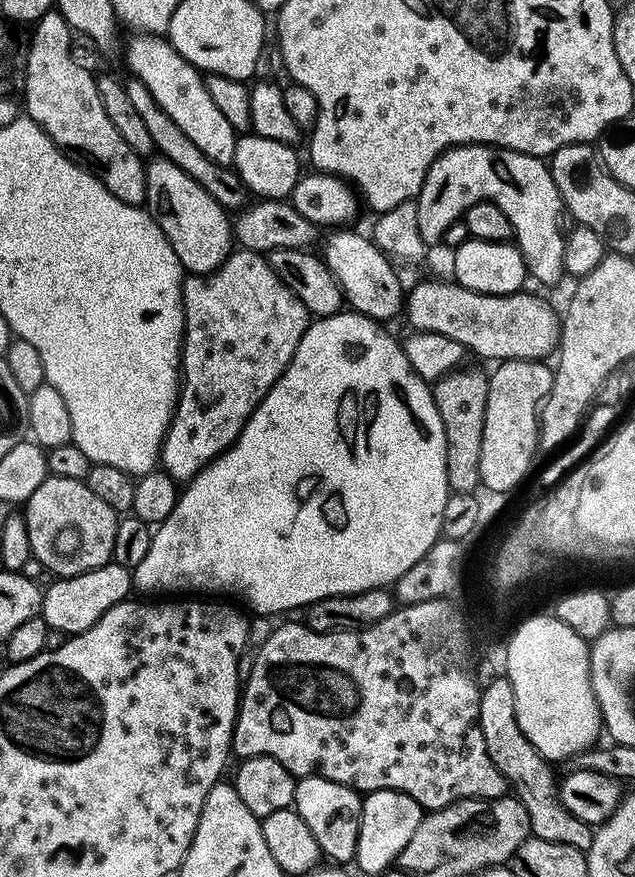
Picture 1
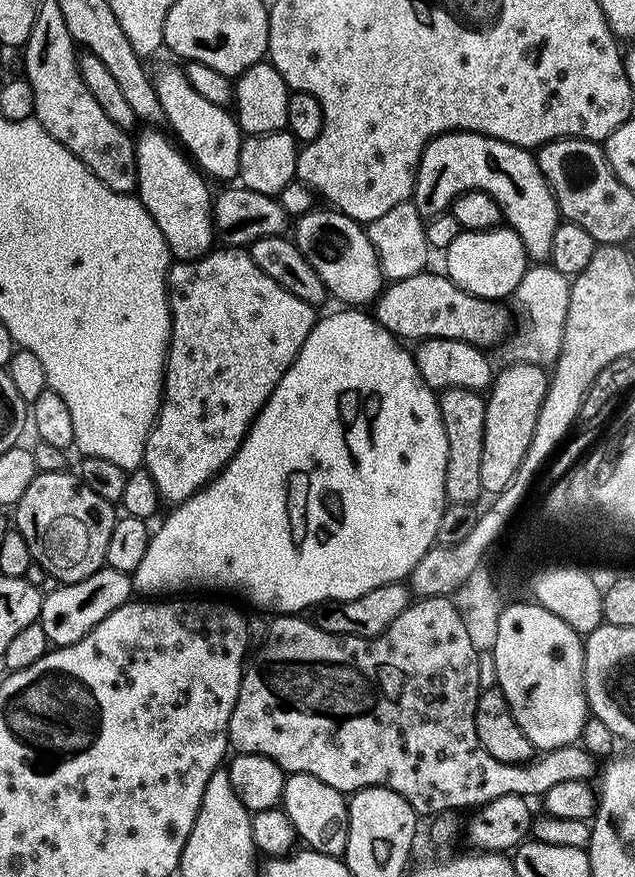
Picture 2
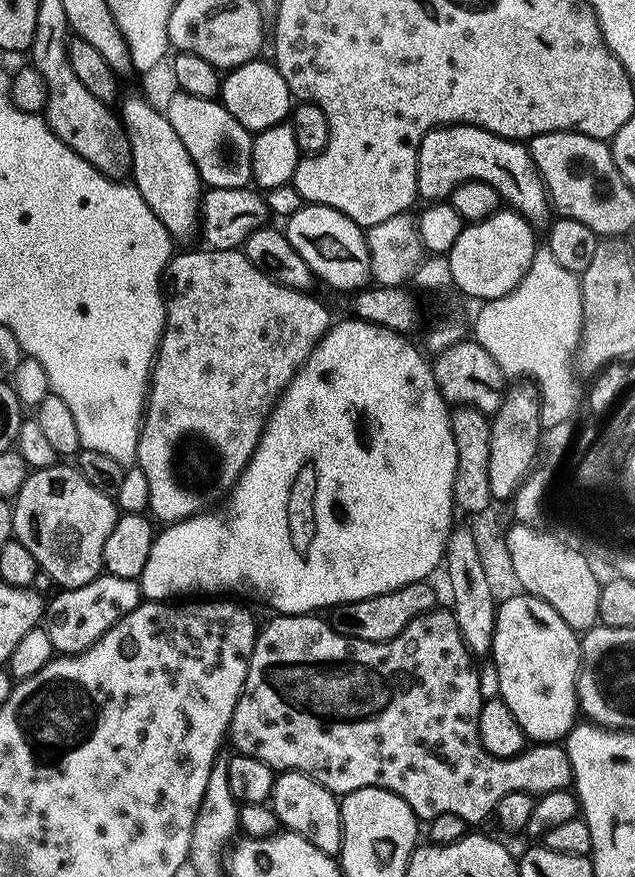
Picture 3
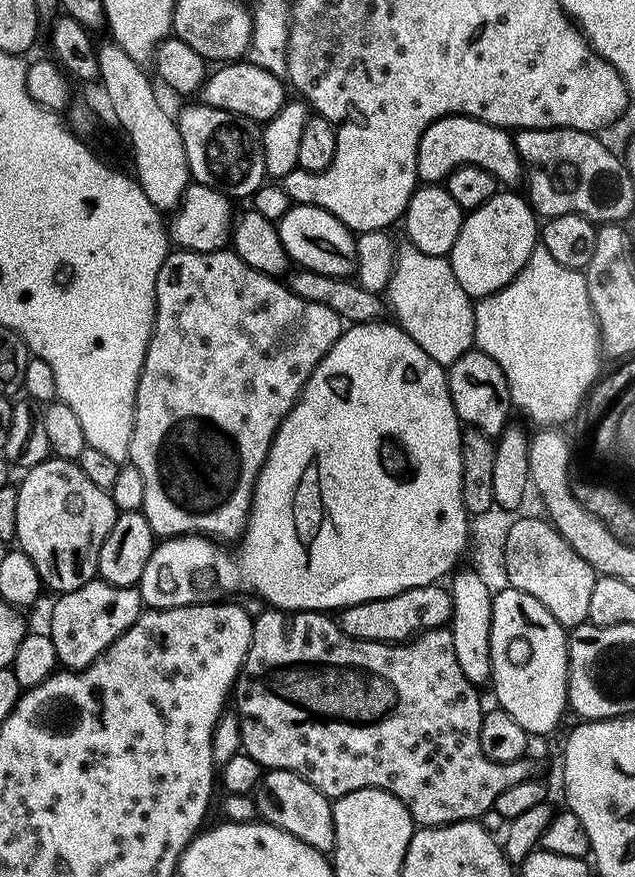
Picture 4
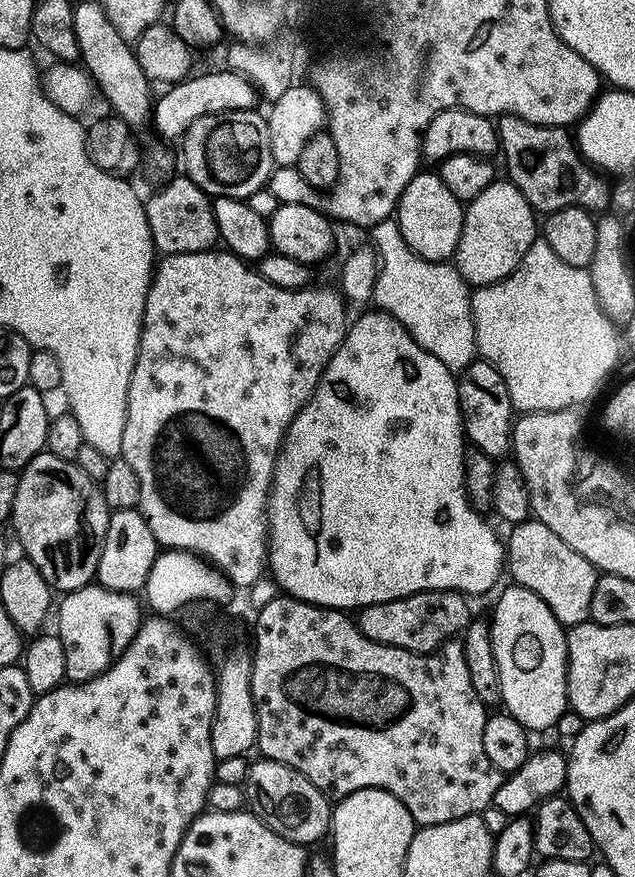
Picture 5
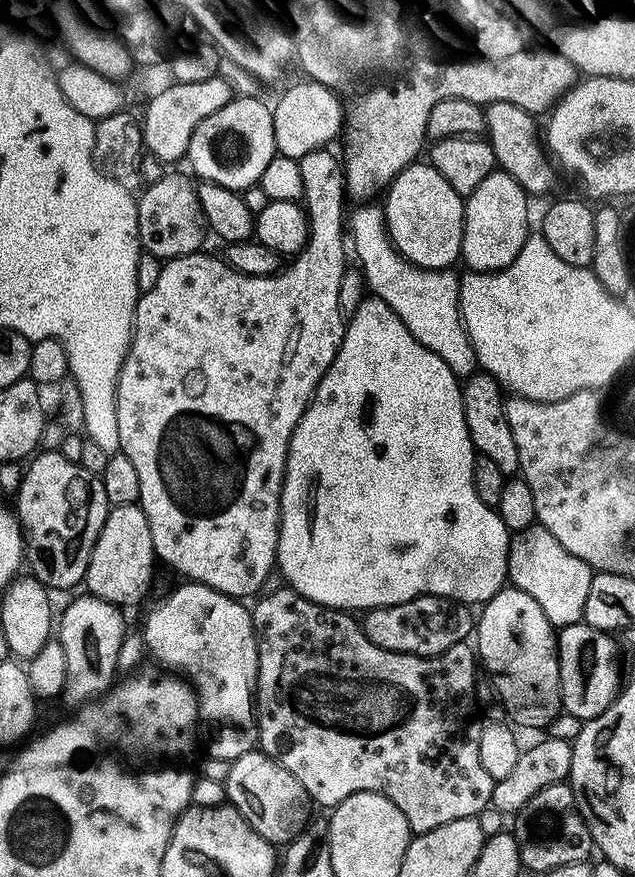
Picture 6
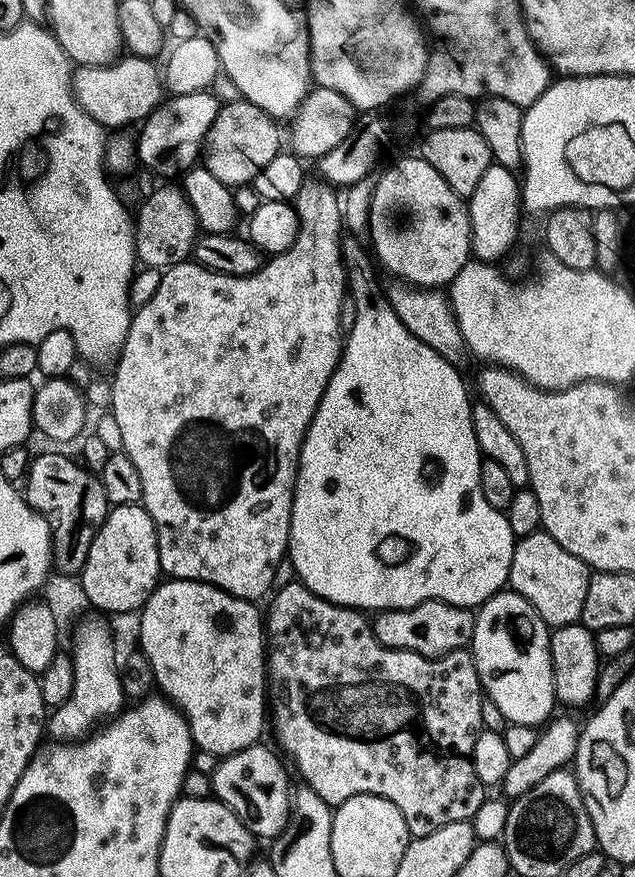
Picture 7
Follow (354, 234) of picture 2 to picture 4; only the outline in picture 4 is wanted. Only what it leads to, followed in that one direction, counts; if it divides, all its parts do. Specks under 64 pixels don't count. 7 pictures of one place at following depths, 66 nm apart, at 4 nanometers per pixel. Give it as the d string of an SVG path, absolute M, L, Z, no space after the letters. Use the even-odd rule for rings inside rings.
M292 204L289 212L284 217L279 217L278 227L282 246L286 246L286 254L293 265L301 268L309 268L318 274L330 274L331 276L351 277L356 271L356 239L357 237L345 226L341 220L334 218L326 210L309 204Z

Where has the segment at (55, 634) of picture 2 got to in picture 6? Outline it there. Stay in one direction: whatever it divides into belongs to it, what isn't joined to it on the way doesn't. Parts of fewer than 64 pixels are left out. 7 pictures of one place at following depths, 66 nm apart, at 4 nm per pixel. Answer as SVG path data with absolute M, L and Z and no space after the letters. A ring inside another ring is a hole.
M91 594L83 595L70 601L64 613L58 616L58 639L66 654L66 682L62 696L63 699L92 702L103 696L117 679L116 663L124 644L124 616L117 605Z

